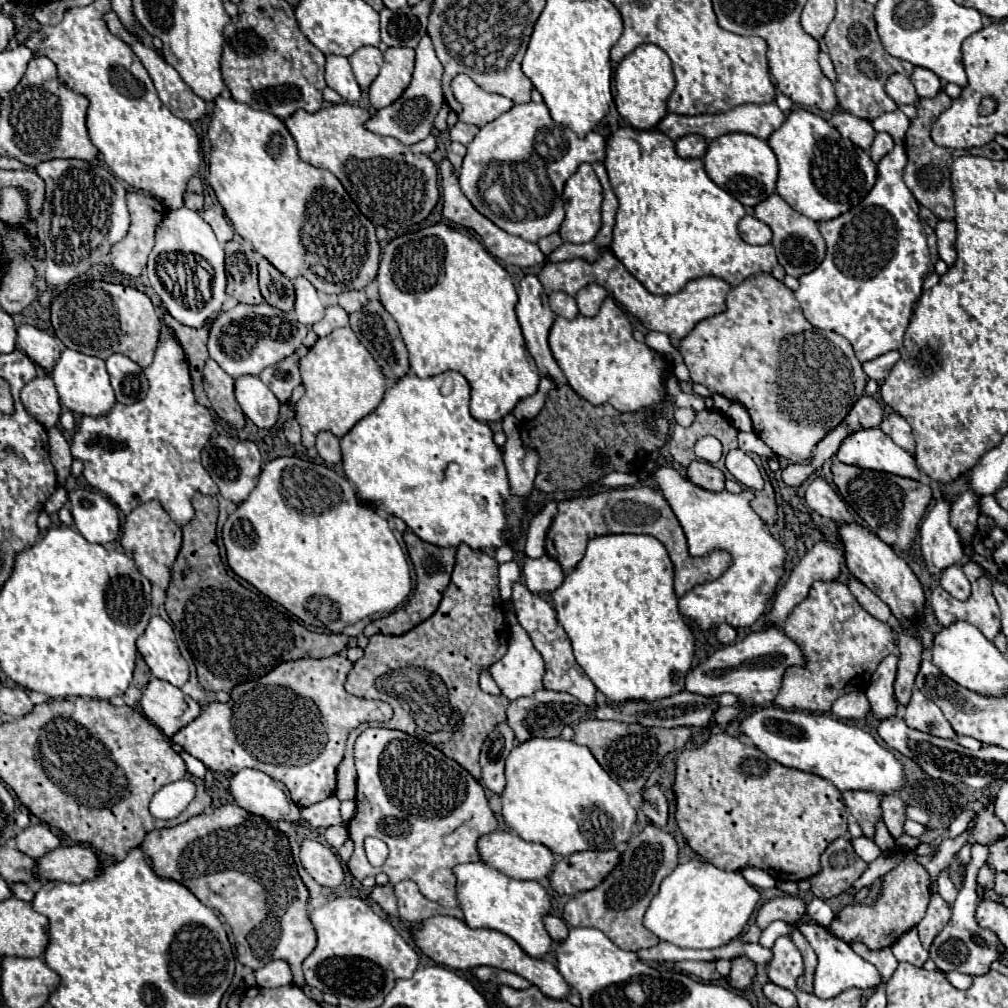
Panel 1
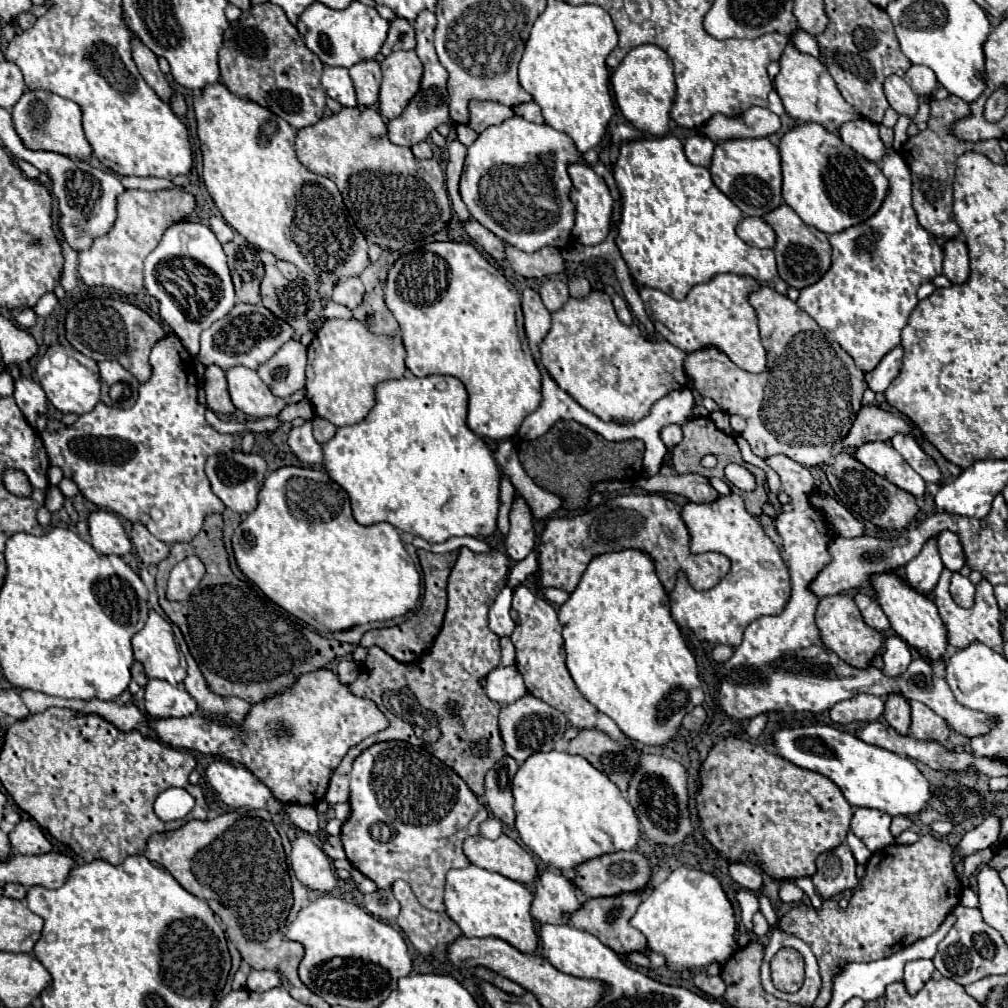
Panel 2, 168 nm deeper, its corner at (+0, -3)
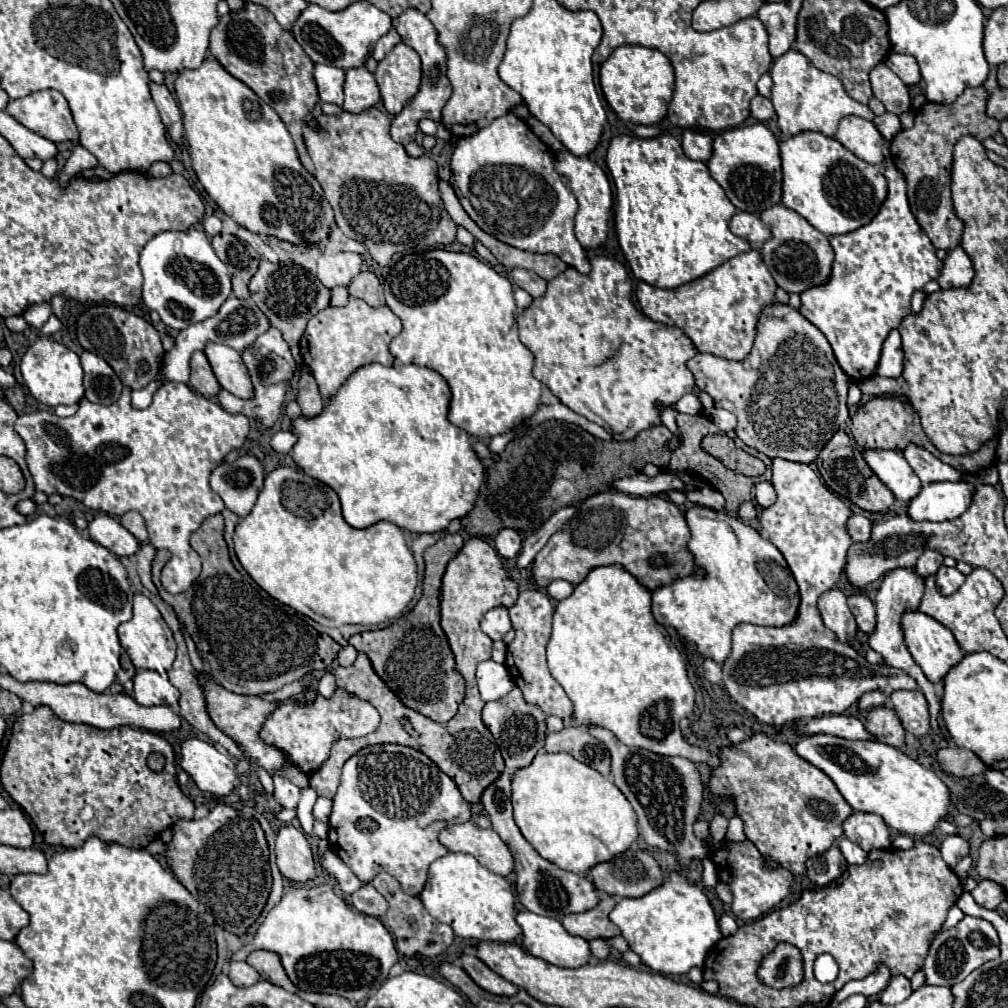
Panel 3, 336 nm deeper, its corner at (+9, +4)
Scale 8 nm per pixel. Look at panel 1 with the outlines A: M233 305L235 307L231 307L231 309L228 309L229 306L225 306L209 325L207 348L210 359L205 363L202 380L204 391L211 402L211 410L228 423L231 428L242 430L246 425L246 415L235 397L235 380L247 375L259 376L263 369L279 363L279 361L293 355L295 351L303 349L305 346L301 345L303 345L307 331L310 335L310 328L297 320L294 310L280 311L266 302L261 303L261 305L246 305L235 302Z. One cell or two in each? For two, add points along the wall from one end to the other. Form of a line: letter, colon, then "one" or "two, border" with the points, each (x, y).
A: two, border (210, 359), (212, 358), (234, 380)

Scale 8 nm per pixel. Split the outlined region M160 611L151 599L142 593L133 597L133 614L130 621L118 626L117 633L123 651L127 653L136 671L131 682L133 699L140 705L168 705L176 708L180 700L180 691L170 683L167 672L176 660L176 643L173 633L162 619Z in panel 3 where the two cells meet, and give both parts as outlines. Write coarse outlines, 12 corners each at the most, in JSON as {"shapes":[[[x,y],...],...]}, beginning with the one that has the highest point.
{"shapes":[[[133,597],[118,626],[136,670],[166,677],[176,660],[172,631],[150,598]],[[136,670],[131,682],[140,705],[176,708],[180,691],[167,677]]]}

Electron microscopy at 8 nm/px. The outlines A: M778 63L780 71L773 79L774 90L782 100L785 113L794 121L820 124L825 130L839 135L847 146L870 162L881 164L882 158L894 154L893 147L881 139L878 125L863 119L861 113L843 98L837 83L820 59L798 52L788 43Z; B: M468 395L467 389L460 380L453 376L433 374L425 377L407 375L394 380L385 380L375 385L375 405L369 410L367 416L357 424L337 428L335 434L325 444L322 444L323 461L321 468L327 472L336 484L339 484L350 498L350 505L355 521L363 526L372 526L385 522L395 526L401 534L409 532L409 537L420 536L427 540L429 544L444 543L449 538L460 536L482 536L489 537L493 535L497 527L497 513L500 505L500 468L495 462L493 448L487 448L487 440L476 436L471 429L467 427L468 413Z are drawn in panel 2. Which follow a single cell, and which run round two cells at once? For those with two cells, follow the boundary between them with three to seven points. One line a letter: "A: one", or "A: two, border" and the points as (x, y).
A: two, border (861, 118), (850, 119), (837, 133)
B: one

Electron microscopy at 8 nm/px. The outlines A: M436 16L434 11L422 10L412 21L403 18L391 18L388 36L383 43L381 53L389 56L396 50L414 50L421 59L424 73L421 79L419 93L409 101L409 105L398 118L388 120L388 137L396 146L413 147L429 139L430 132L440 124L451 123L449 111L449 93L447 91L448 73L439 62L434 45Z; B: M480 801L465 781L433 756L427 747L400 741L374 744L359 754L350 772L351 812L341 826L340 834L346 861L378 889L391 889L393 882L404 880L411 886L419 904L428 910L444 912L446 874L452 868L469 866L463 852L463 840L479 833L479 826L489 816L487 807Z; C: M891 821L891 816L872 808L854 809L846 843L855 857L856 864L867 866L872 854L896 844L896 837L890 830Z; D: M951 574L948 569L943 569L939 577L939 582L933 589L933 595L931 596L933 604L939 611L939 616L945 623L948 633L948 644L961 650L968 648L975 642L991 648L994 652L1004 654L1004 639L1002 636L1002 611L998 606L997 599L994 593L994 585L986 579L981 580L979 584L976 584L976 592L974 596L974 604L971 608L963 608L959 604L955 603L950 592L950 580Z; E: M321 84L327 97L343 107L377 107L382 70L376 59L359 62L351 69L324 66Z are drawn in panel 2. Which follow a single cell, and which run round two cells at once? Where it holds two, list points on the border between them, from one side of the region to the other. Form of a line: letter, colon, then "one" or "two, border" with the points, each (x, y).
A: two, border (412, 21), (415, 35), (414, 49)
B: one
C: two, border (850, 830), (861, 842), (872, 853)
D: one
E: two, border (349, 69), (349, 77), (358, 104)

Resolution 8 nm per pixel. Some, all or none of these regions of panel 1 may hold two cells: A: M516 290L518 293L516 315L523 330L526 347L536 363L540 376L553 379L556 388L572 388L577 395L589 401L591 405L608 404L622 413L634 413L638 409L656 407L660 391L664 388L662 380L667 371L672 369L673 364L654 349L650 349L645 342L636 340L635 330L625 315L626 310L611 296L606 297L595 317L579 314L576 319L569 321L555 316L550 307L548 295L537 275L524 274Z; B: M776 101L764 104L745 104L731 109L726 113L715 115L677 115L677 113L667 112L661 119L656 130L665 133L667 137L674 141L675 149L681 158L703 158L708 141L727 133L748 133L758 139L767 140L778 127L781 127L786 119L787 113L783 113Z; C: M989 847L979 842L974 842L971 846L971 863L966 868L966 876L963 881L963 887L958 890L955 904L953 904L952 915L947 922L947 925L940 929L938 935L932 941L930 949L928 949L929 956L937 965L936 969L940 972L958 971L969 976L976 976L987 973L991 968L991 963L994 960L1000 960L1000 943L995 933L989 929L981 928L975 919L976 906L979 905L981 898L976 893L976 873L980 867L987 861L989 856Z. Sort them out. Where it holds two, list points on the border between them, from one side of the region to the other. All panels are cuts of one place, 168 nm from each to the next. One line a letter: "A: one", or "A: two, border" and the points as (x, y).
A: two, border (556, 316), (548, 331), (547, 341), (552, 357), (562, 372), (567, 386)
B: two, border (707, 141), (699, 134), (689, 133), (681, 136), (674, 142)
C: one

